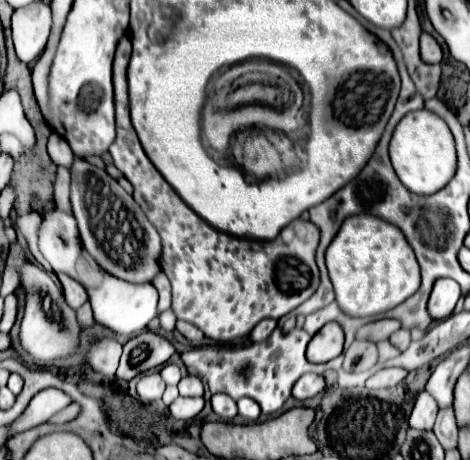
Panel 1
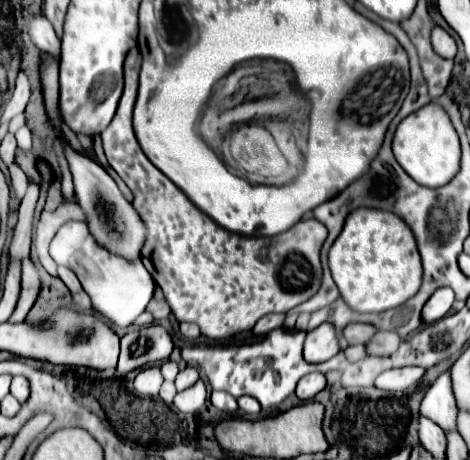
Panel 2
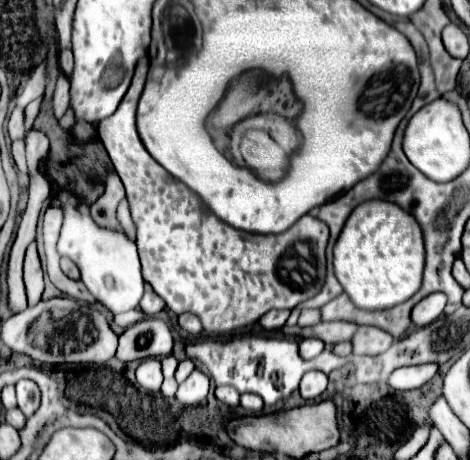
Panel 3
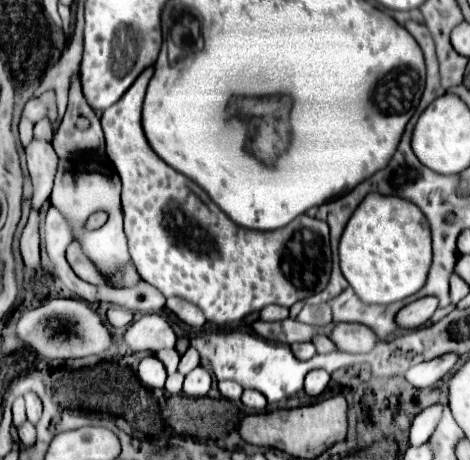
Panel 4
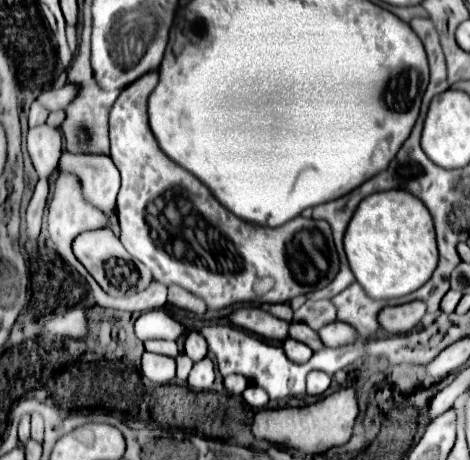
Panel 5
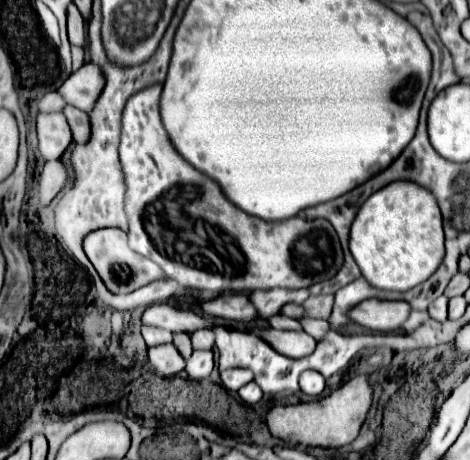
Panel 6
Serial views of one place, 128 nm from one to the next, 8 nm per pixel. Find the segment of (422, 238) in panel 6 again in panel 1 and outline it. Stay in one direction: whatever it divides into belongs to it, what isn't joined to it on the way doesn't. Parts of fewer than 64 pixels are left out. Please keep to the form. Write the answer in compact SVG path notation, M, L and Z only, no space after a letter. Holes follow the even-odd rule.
M356 214L356 216L350 216L348 220L344 220L344 224L340 226L338 234L334 236L332 244L326 250L326 266L328 266L330 280L334 284L336 302L340 306L340 310L346 312L348 316L382 314L382 312L402 304L420 286L420 268L418 268L416 256L414 256L410 244L406 242L404 234L396 226L388 224L382 218L376 218L372 214Z

